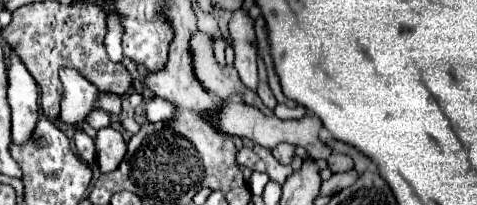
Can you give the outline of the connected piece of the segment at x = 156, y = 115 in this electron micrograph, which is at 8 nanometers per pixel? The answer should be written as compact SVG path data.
M149 96L145 102L145 118L149 122L171 120L171 118L175 118L175 114L177 114L175 104L171 104L169 100L165 100L161 96Z

